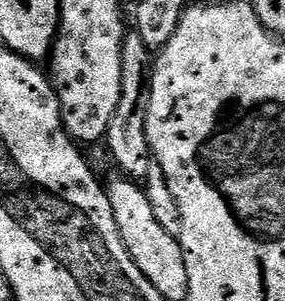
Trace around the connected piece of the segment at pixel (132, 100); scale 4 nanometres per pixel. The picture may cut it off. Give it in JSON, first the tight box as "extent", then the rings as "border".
{"extent":[105,33,154,181],"border":[[[129,33],[125,37],[123,47],[123,93],[119,97],[119,109],[115,109],[115,117],[111,117],[111,125],[107,129],[105,139],[109,143],[109,151],[117,158],[122,172],[134,181],[143,181],[149,175],[149,167],[154,163],[153,150],[147,141],[147,111],[149,109],[149,81],[154,52],[143,43],[138,33]]]}

